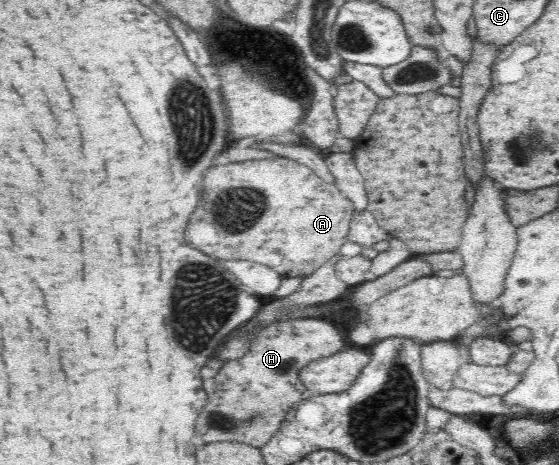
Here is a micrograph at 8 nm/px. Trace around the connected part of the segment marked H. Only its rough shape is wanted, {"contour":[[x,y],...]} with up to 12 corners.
{"contour":[[321,319],[271,324],[214,376],[204,444],[261,448],[347,347]]}

